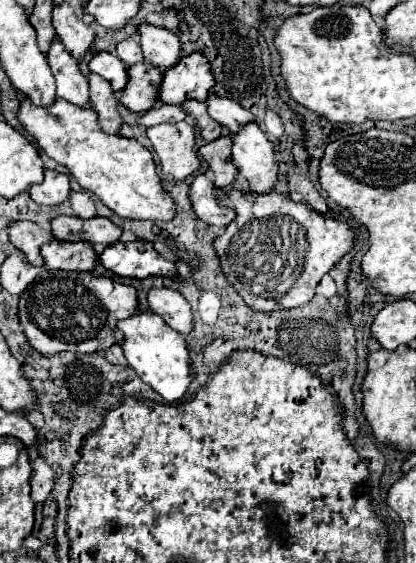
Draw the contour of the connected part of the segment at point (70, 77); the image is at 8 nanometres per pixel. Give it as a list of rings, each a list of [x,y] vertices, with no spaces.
[[[54,37],[48,49],[48,65],[56,77],[56,95],[74,105],[88,105],[88,81],[82,75],[80,63],[66,53],[58,37]]]

